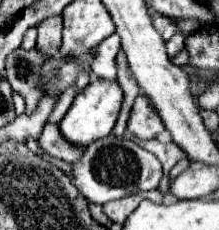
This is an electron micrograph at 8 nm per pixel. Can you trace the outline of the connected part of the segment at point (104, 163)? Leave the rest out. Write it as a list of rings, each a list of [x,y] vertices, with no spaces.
[[[115,135],[91,143],[81,155],[81,159],[75,161],[71,167],[73,167],[73,185],[89,203],[99,203],[99,205],[113,199],[121,199],[125,195],[133,195],[137,191],[157,189],[163,177],[161,163],[155,155],[141,149],[131,139]]]

